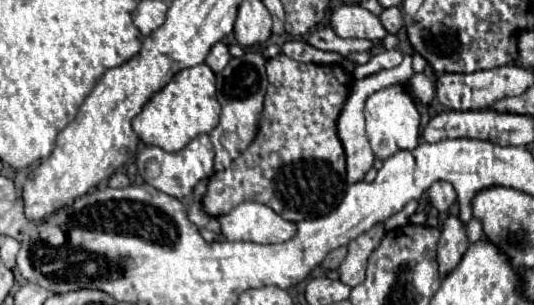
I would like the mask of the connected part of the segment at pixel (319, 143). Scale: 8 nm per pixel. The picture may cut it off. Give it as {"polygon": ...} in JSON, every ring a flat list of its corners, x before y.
{"polygon":[[277,55,267,61,267,77,269,87,255,139,229,169,209,179,201,203,211,217,221,217,243,201,259,201,297,223,331,213,343,199,345,153,337,137,337,117,353,75,341,65,313,65]]}

